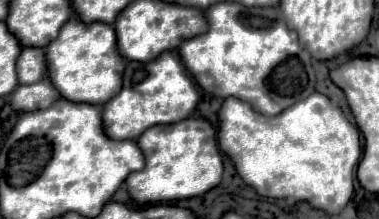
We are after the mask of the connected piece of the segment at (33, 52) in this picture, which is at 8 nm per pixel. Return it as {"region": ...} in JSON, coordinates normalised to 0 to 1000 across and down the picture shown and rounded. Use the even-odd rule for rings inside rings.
{"region":[[[63,215],[42,279],[47,379],[95,379],[116,361],[116,233],[95,215]]]}

